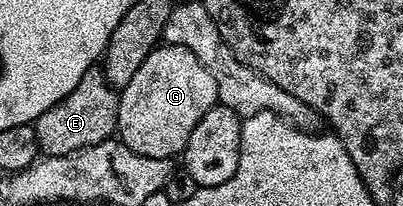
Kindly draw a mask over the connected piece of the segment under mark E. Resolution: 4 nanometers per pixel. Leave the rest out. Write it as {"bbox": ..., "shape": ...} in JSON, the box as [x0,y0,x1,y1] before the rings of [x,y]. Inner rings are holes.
{"bbox":[34,68,119,157],"shape":[[[101,68],[89,69],[80,83],[60,103],[48,107],[44,115],[34,122],[39,150],[47,157],[59,157],[78,153],[84,147],[92,147],[101,141],[109,141],[118,128],[119,90],[112,88],[106,81]]]}

